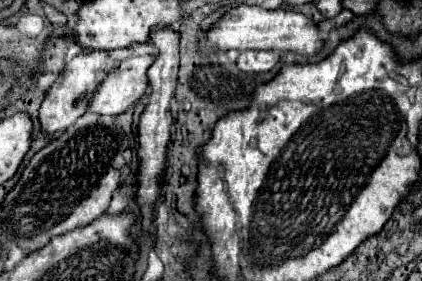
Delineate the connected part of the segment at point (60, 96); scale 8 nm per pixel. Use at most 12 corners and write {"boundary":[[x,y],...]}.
{"boundary":[[102,50],[72,58],[38,110],[48,136],[86,112],[114,60]]}

